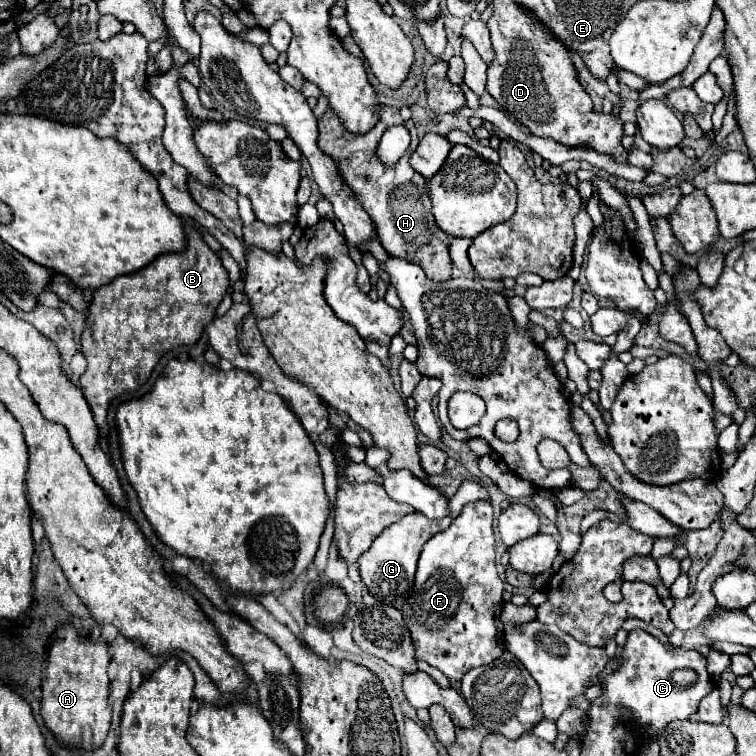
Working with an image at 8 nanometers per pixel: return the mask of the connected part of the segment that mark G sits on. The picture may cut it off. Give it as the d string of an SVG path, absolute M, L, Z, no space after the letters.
M465 480L457 494L453 498L449 498L451 504L451 512L445 518L439 520L429 520L425 518L421 512L413 512L407 514L405 518L401 518L401 522L395 522L393 526L387 527L375 540L373 546L361 554L361 560L357 560L359 566L359 574L363 584L367 586L369 594L377 600L377 602L385 602L387 606L397 606L399 610L405 604L405 598L409 598L413 594L413 582L415 582L415 570L417 570L417 558L421 554L423 544L435 536L437 532L443 532L449 528L449 524L459 516L461 508L469 502L475 500L489 500L489 492L487 488L483 488L481 484L473 482L473 480Z

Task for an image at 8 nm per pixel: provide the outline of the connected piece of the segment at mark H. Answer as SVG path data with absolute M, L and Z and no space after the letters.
M377 104L377 122L375 122L373 130L369 130L369 134L365 134L365 136L355 136L355 134L349 134L349 130L345 130L341 118L337 118L337 114L333 114L333 110L327 110L319 118L317 144L319 144L319 150L323 150L323 154L331 156L345 186L349 186L351 194L361 202L363 210L371 216L381 246L391 256L405 258L407 262L421 266L425 270L427 278L431 278L435 282L449 280L451 278L449 236L441 228L437 228L437 224L433 224L433 212L431 212L433 206L429 202L427 180L409 166L409 156L413 154L413 150L419 144L413 120L409 120L411 144L409 144L407 154L391 168L383 166L375 158L375 148L377 148L379 138L383 136L383 132L389 126L395 126L395 124L405 124L405 120L399 114L399 108L387 106L387 104Z

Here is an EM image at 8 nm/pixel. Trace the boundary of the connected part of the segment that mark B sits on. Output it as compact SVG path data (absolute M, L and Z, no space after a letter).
M185 222L187 248L183 252L169 252L157 256L149 266L141 268L135 274L119 276L113 282L95 290L87 326L81 334L81 352L87 360L87 370L81 378L85 388L85 398L91 406L95 422L99 426L101 436L107 434L107 408L113 398L127 390L137 390L153 372L159 358L179 344L195 344L203 332L203 328L215 318L215 310L221 304L223 296L229 288L229 274L221 264L221 258L205 244L201 232Z

